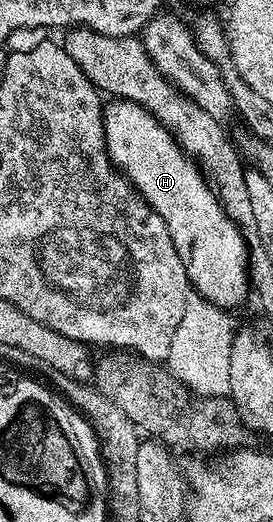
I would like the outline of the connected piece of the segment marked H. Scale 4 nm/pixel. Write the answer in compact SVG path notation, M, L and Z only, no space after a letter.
M117 98L112 104L109 102L105 106L104 140L108 156L117 171L129 179L141 197L152 206L154 213L158 213L158 217L166 221L170 241L174 241L174 249L178 249L178 257L182 257L182 265L188 274L191 290L221 309L233 309L232 307L238 306L250 295L250 247L249 244L244 244L245 232L237 227L224 211L211 182L200 170L200 164L180 148L175 135L163 127L156 120L156 116L147 111L141 103L135 103L130 99Z

